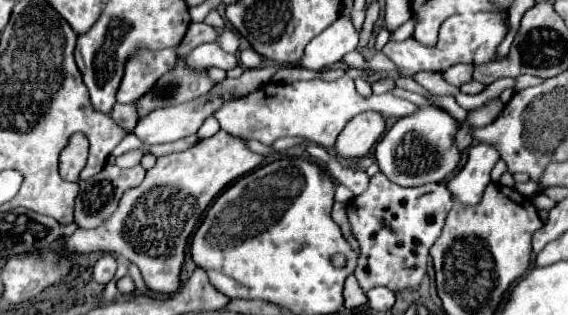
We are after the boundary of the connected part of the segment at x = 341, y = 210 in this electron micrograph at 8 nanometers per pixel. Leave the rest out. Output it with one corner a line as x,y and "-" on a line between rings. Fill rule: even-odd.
335,202
333,212
331,212
331,218
333,218
333,222
341,228
343,236
347,238
347,241
351,244
353,250
359,254
359,242
353,238
353,232
351,232
351,228
349,228
351,224
349,224
349,220
347,220
347,206
341,204
341,202

